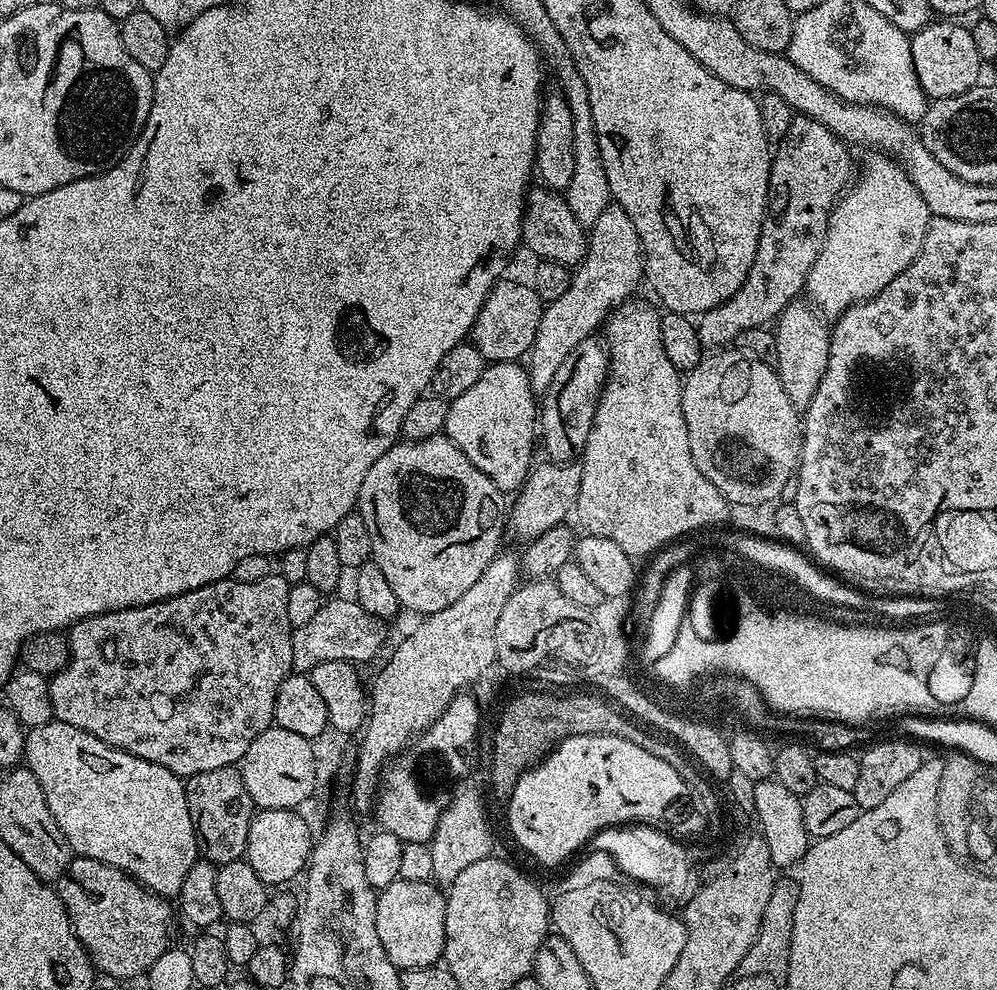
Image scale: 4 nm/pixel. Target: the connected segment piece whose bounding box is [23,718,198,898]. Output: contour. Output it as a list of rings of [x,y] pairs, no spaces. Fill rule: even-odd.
[[[55,718],[46,726],[27,729],[24,738],[23,763],[34,774],[34,778],[38,778],[38,786],[42,786],[42,794],[46,794],[46,806],[50,806],[50,814],[54,814],[54,822],[58,822],[58,830],[62,830],[66,842],[72,847],[76,856],[85,856],[91,860],[114,866],[126,875],[134,877],[143,888],[148,889],[149,892],[155,892],[157,896],[179,897],[182,882],[186,882],[186,874],[190,874],[190,866],[194,866],[198,859],[196,827],[190,818],[190,806],[186,802],[186,790],[184,789],[185,781],[181,777],[166,770],[166,766],[158,766],[154,762],[146,762],[146,758],[138,758],[129,752],[112,748],[106,742],[94,738],[94,734],[86,734],[86,730],[78,730],[78,726],[70,726]]]

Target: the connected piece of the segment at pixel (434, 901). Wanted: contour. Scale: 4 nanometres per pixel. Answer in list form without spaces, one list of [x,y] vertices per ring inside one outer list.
[[[398,879],[379,889],[376,898],[376,929],[386,958],[398,970],[435,965],[444,954],[446,934],[445,893],[432,882]]]

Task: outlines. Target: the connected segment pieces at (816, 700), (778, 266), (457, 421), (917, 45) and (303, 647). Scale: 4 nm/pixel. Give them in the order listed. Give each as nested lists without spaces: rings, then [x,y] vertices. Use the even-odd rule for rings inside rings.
[[[760,612],[754,613],[752,616],[744,616],[744,624],[738,629],[738,635],[732,639],[728,645],[725,647],[715,647],[715,646],[705,646],[698,642],[698,638],[687,637],[684,638],[679,636],[677,640],[674,642],[674,646],[670,646],[670,654],[665,654],[662,658],[658,658],[658,662],[655,664],[658,668],[658,674],[663,674],[666,677],[666,682],[690,682],[693,676],[698,674],[703,674],[704,671],[710,670],[713,674],[720,674],[724,672],[729,672],[729,677],[739,678],[742,680],[747,680],[753,686],[755,686],[760,692],[762,698],[765,700],[766,704],[777,713],[780,714],[815,714],[820,718],[827,718],[831,721],[843,721],[843,722],[860,722],[858,720],[864,720],[867,716],[872,716],[875,712],[888,712],[891,708],[904,708],[900,710],[907,710],[912,714],[929,714],[932,709],[932,700],[929,697],[929,690],[926,686],[928,671],[932,668],[933,661],[936,660],[936,653],[938,648],[935,646],[935,639],[928,634],[925,634],[922,629],[915,628],[914,630],[874,630],[871,626],[867,626],[864,630],[860,629],[860,627],[856,624],[856,622],[848,623],[845,622],[841,628],[832,628],[829,624],[816,624],[816,620],[800,620],[800,616],[760,616]]]
[[[793,115],[790,130],[786,130],[772,158],[768,179],[768,210],[764,213],[758,250],[746,274],[746,282],[742,282],[740,289],[726,303],[719,304],[717,308],[712,308],[699,317],[700,343],[705,349],[723,349],[731,345],[728,344],[731,340],[732,343],[739,341],[746,330],[771,325],[784,308],[805,291],[810,270],[826,242],[828,220],[832,216],[833,207],[854,180],[852,156],[848,152],[851,152],[849,145],[826,130],[822,122],[814,122],[814,118],[809,116]]]
[[[520,362],[489,363],[482,378],[478,378],[466,394],[458,394],[458,398],[450,401],[443,435],[451,438],[454,446],[499,486],[501,493],[512,494],[519,490],[534,467],[532,447],[538,444],[538,396],[532,390],[527,367]]]
[[[936,18],[922,30],[911,33],[914,74],[918,74],[922,90],[932,100],[962,94],[981,83],[978,46],[974,46],[971,27],[963,28],[960,24],[963,23],[952,18]]]
[[[328,598],[321,603],[318,614],[314,614],[314,618],[310,618],[310,622],[306,622],[306,626],[298,626],[292,630],[292,667],[297,673],[311,673],[312,668],[321,664],[323,660],[326,662],[345,660],[351,664],[363,666],[367,660],[372,660],[379,654],[380,647],[384,644],[385,625],[382,621],[366,614],[366,610],[362,610],[362,606],[356,603],[355,599],[332,599],[336,598]]]

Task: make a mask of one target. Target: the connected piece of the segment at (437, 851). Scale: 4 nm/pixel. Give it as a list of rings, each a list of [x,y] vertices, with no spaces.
[[[468,788],[465,792],[457,791],[452,801],[446,806],[442,818],[438,818],[438,826],[434,830],[430,847],[434,858],[434,874],[432,880],[437,885],[447,886],[471,866],[482,858],[493,855],[492,828],[488,825],[488,816],[484,813],[484,804],[474,789]]]

